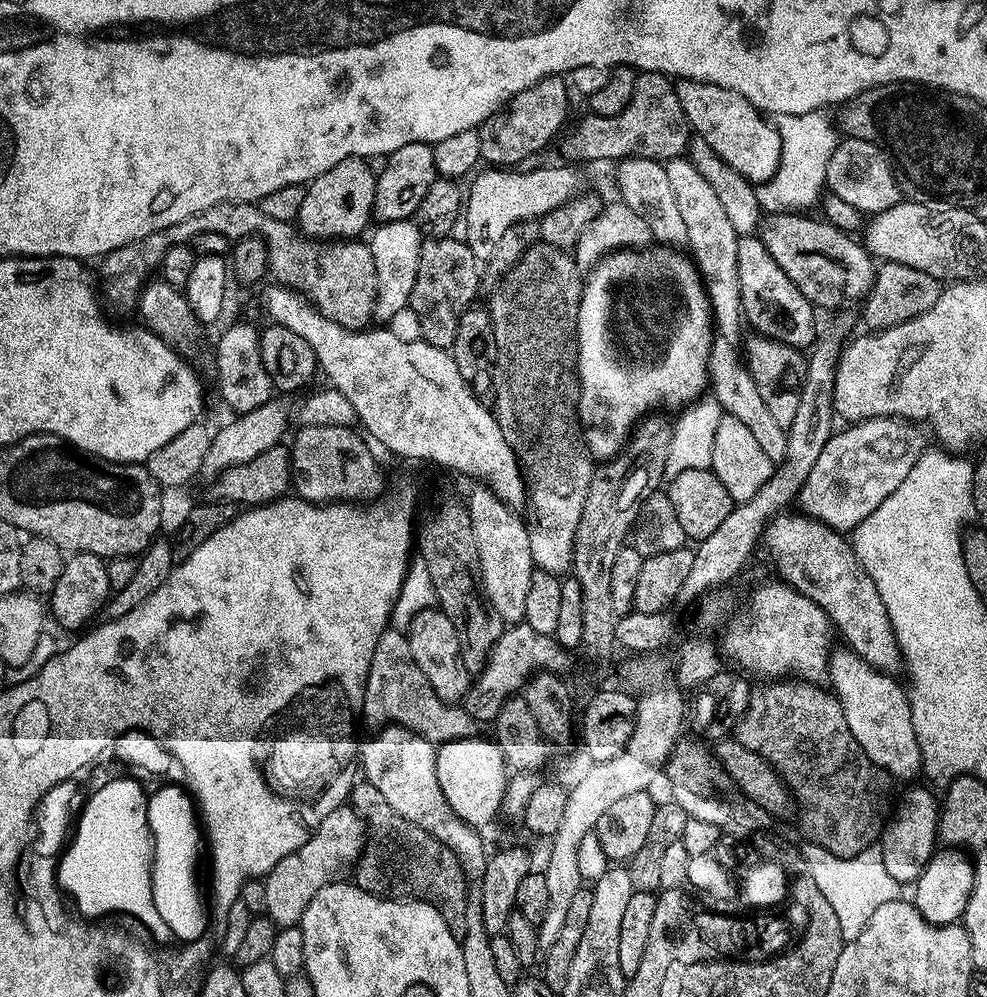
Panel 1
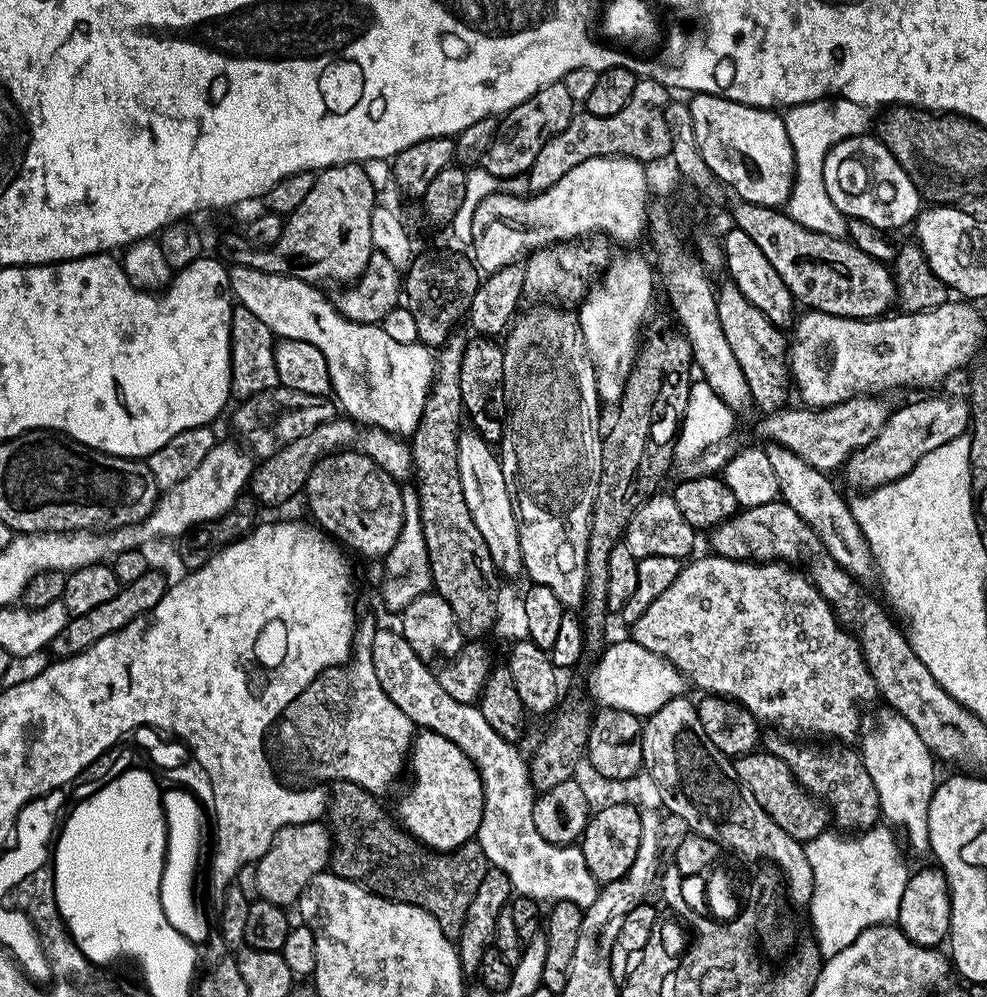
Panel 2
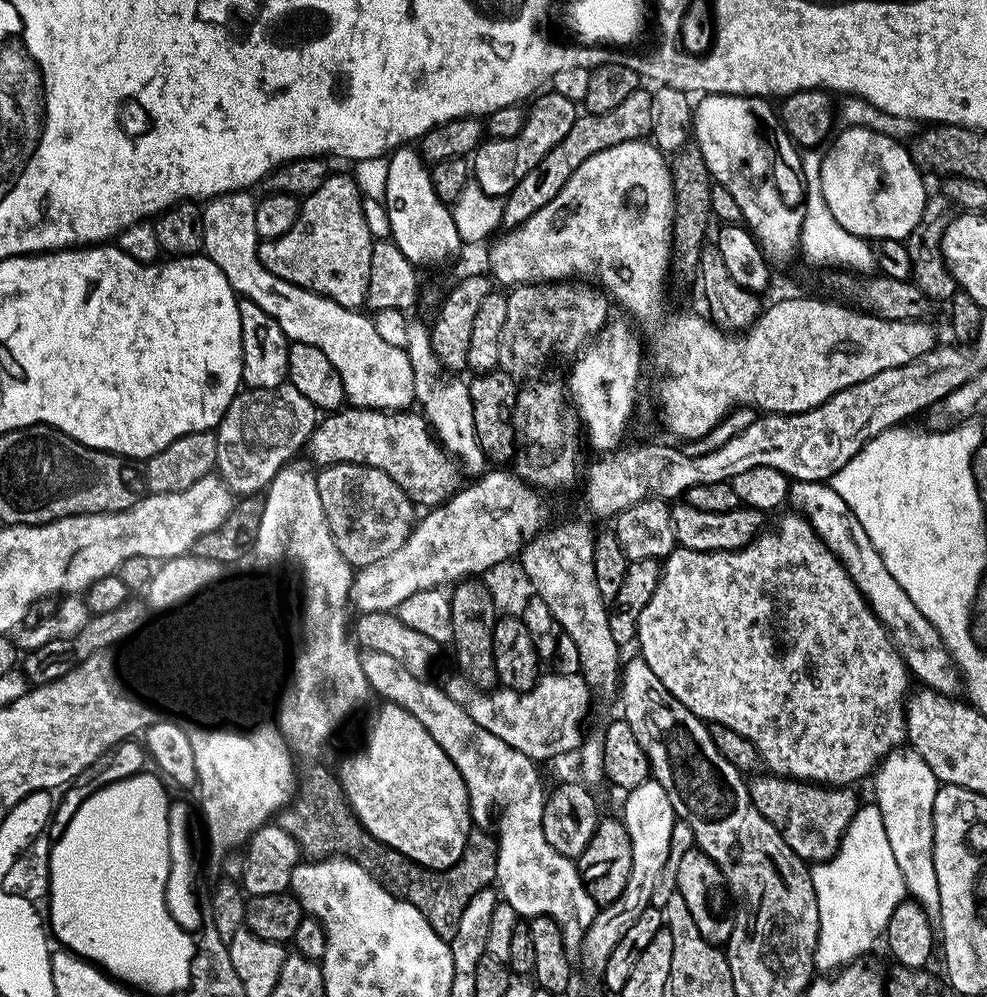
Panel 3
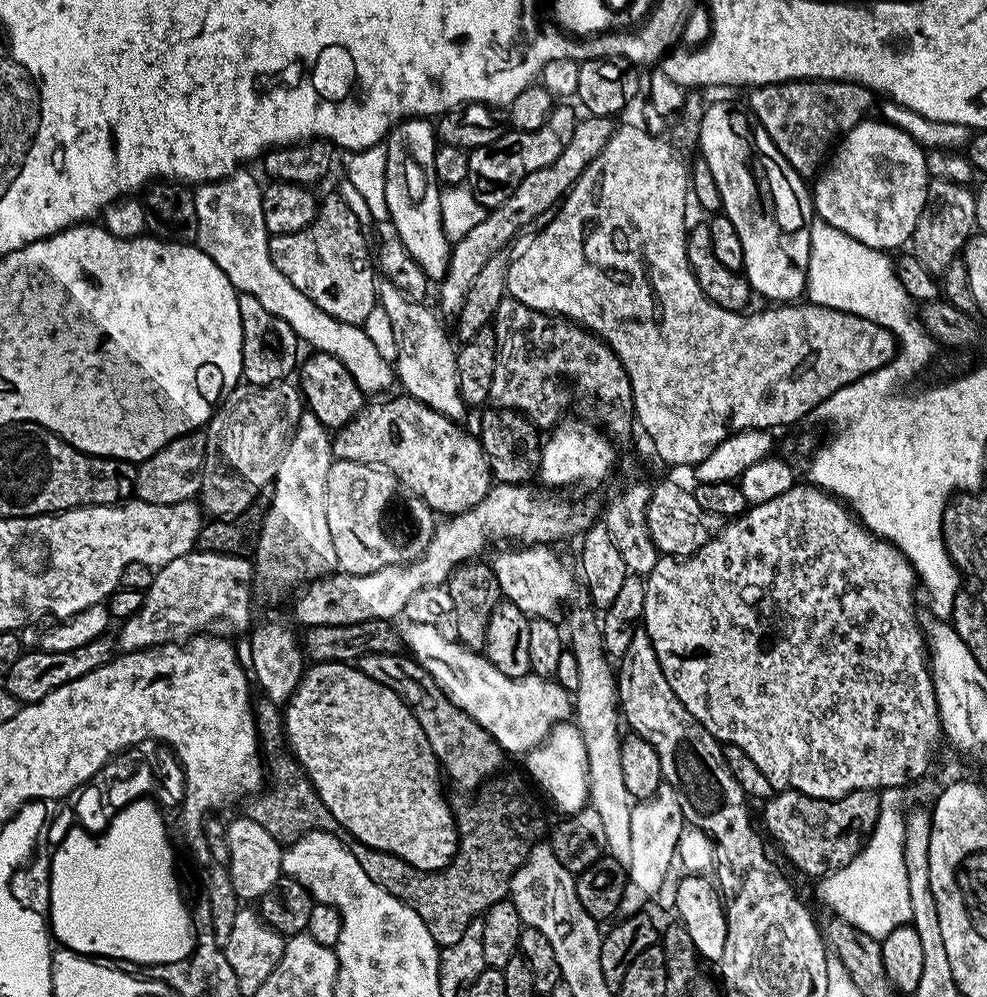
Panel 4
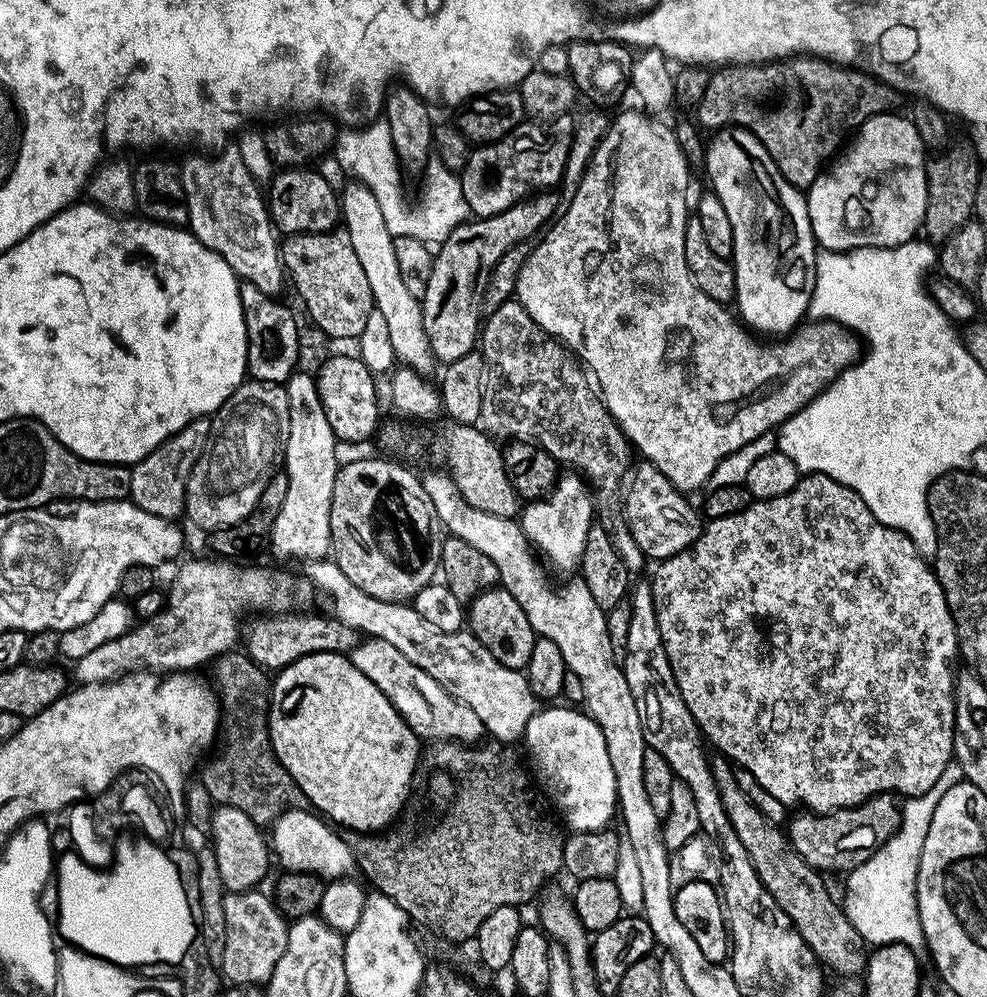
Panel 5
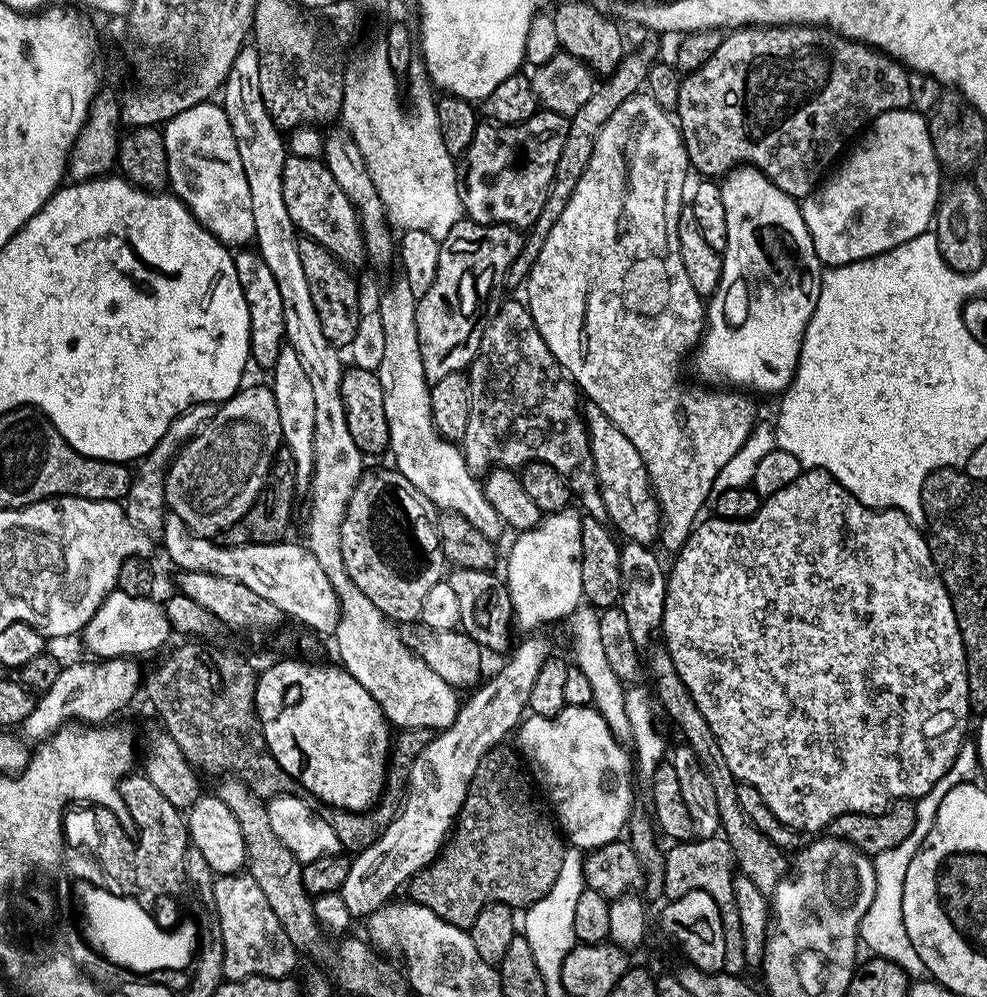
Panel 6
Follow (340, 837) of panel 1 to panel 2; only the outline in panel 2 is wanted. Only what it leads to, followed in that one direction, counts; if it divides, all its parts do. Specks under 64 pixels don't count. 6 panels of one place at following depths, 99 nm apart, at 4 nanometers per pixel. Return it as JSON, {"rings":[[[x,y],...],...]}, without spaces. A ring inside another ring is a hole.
{"rings":[[[303,822],[283,828],[270,850],[256,861],[259,899],[285,906],[295,905],[312,879],[329,867],[334,837],[327,823]]]}

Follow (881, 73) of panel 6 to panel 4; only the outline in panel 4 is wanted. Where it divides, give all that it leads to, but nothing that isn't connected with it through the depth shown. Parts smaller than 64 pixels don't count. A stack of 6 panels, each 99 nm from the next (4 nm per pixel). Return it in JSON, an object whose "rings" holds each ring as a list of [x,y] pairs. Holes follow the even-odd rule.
{"rings":[[[787,80],[753,88],[747,96],[752,115],[770,134],[786,162],[805,178],[817,175],[833,145],[871,113],[874,100],[871,90],[850,80]]]}

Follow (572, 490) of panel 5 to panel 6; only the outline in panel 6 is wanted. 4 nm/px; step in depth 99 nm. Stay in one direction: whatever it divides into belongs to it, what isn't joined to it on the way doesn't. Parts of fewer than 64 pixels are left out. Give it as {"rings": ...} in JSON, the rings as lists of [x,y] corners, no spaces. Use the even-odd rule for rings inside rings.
{"rings":[[[567,508],[545,515],[540,524],[519,533],[506,562],[504,581],[510,594],[512,615],[517,629],[531,633],[547,620],[571,617],[584,600],[582,590],[583,517]]]}

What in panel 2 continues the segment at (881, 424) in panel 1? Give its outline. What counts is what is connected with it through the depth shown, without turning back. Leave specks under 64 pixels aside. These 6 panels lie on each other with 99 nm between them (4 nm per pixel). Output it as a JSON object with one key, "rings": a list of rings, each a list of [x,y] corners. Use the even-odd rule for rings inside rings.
{"rings":[[[928,396],[925,400],[916,400],[913,404],[904,404],[889,415],[884,428],[865,448],[859,448],[848,459],[842,469],[842,475],[860,490],[880,488],[884,484],[894,482],[914,466],[930,450],[938,450],[938,446],[946,446],[954,438],[964,436],[970,428],[970,405],[967,399],[956,396]]]}

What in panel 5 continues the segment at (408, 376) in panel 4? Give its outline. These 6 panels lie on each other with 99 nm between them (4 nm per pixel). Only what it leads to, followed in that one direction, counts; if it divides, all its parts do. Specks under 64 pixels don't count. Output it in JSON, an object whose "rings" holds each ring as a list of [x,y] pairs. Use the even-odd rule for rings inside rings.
{"rings":[[[348,182],[339,197],[343,231],[350,234],[350,246],[354,246],[354,254],[358,254],[358,262],[362,262],[362,270],[370,281],[375,311],[380,312],[382,318],[386,318],[386,326],[390,326],[390,346],[394,346],[397,361],[415,372],[428,374],[434,365],[434,357],[422,322],[421,301],[416,300],[402,283],[402,273],[398,271],[394,255],[393,237],[386,228],[377,199],[367,186],[357,182]]]}

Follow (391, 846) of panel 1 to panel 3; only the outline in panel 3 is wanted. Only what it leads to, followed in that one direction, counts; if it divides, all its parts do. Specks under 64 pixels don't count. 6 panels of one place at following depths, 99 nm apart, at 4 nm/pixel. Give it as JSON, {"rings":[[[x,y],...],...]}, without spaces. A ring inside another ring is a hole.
{"rings":[[[308,762],[298,772],[296,795],[278,813],[278,823],[290,838],[300,847],[301,853],[309,861],[343,857],[353,860],[362,870],[366,870],[381,884],[391,896],[410,902],[424,915],[426,922],[438,934],[438,938],[451,942],[458,931],[458,922],[466,902],[478,894],[478,890],[489,887],[496,878],[496,838],[484,830],[473,831],[468,837],[462,858],[449,868],[424,868],[398,850],[374,839],[360,824],[360,819],[352,812],[335,771],[332,772],[320,762]]]}

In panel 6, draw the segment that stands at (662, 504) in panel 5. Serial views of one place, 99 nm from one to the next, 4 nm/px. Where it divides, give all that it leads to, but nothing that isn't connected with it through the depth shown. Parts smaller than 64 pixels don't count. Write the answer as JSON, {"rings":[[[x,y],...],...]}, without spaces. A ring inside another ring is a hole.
{"rings":[[[591,402],[585,405],[582,415],[584,423],[588,425],[588,441],[594,458],[594,470],[600,483],[600,497],[606,506],[611,527],[621,537],[624,535],[625,541],[655,545],[662,527],[662,517],[660,504],[652,492],[652,480],[642,462],[642,454],[634,450],[634,442],[630,442],[630,438],[626,438],[626,434],[622,434],[622,430],[618,430],[618,426],[614,426],[614,422],[606,418],[606,414],[602,414],[598,405]]]}

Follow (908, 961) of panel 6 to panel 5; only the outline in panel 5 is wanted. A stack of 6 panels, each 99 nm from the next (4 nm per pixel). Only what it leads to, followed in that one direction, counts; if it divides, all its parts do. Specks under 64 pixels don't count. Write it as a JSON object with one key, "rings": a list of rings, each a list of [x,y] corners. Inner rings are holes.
{"rings":[[[951,767],[942,770],[938,782],[921,796],[913,796],[903,805],[900,825],[894,835],[866,862],[847,873],[848,893],[842,896],[844,912],[854,922],[858,934],[869,945],[905,944],[912,952],[925,951],[924,935],[916,905],[916,875],[918,858],[922,854],[922,842],[926,842],[926,830],[930,830],[930,818],[946,790],[958,783]]]}

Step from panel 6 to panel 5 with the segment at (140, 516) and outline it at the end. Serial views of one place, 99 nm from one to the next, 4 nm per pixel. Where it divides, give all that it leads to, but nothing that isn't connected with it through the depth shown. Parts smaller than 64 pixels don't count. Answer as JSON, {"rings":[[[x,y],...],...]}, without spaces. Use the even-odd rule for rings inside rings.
{"rings":[[[199,416],[190,421],[178,434],[166,438],[146,458],[131,465],[130,499],[132,503],[169,522],[176,522],[184,516],[186,482],[192,476],[192,468],[200,460],[200,455],[208,448],[208,439],[212,437],[212,422],[207,416]]]}

